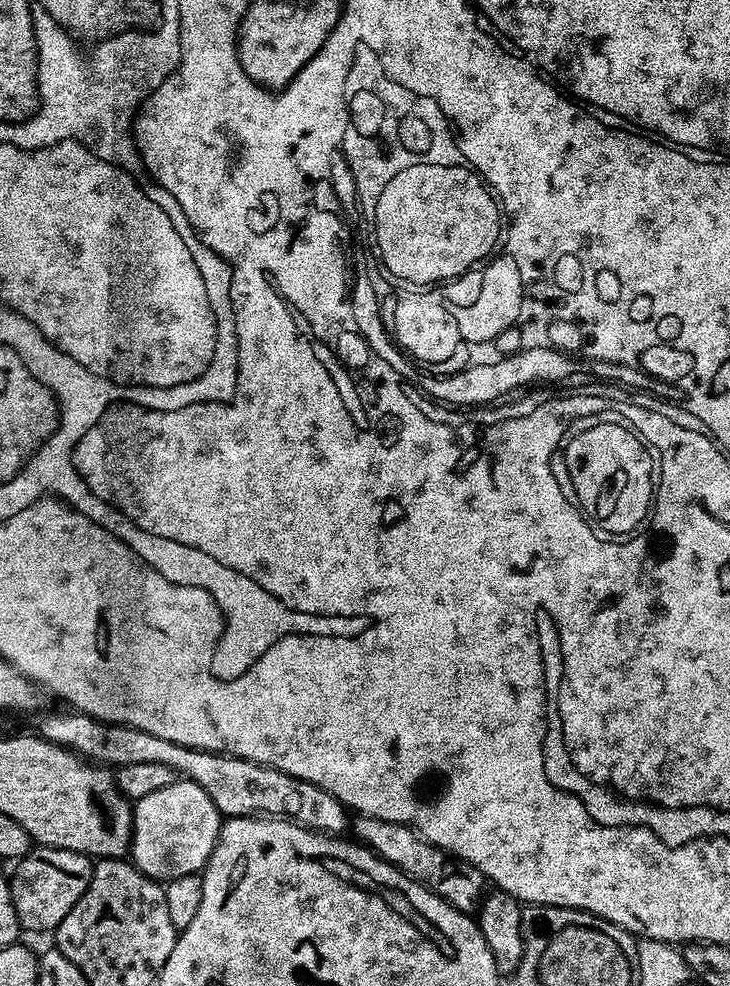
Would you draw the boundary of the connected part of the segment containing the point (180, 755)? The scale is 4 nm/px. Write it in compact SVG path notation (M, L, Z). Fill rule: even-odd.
M63 710L52 712L40 720L38 735L42 740L66 748L69 752L83 756L85 760L101 766L108 765L119 770L126 766L138 766L138 762L158 762L170 766L170 770L186 780L193 780L206 794L221 814L221 817L267 816L283 818L300 824L303 828L313 828L325 834L340 834L349 827L350 816L343 804L326 790L305 780L294 778L277 768L259 764L253 760L243 760L237 756L226 756L219 752L203 752L200 748L187 748L158 738L158 734L146 734L146 730L131 728L125 724L107 724L83 712Z

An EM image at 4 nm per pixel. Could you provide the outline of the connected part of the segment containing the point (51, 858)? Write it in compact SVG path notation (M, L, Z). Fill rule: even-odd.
M33 847L15 865L16 873L11 873L12 901L14 914L21 929L28 932L51 933L74 910L78 898L86 894L94 864L87 856L65 848Z

